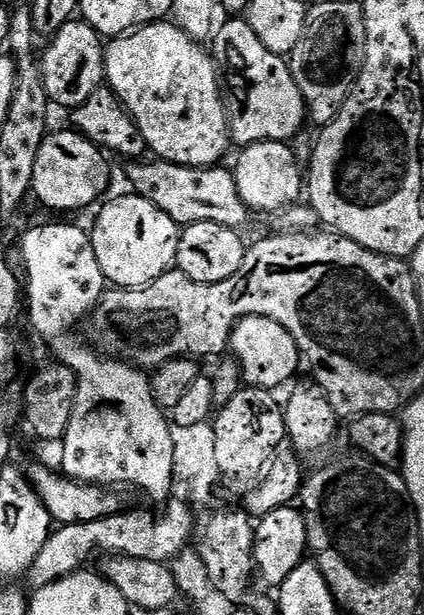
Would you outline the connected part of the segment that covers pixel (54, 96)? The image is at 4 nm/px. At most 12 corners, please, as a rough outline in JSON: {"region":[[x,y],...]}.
{"region":[[67,20],[41,54],[47,101],[74,112],[104,85],[105,39]]}

